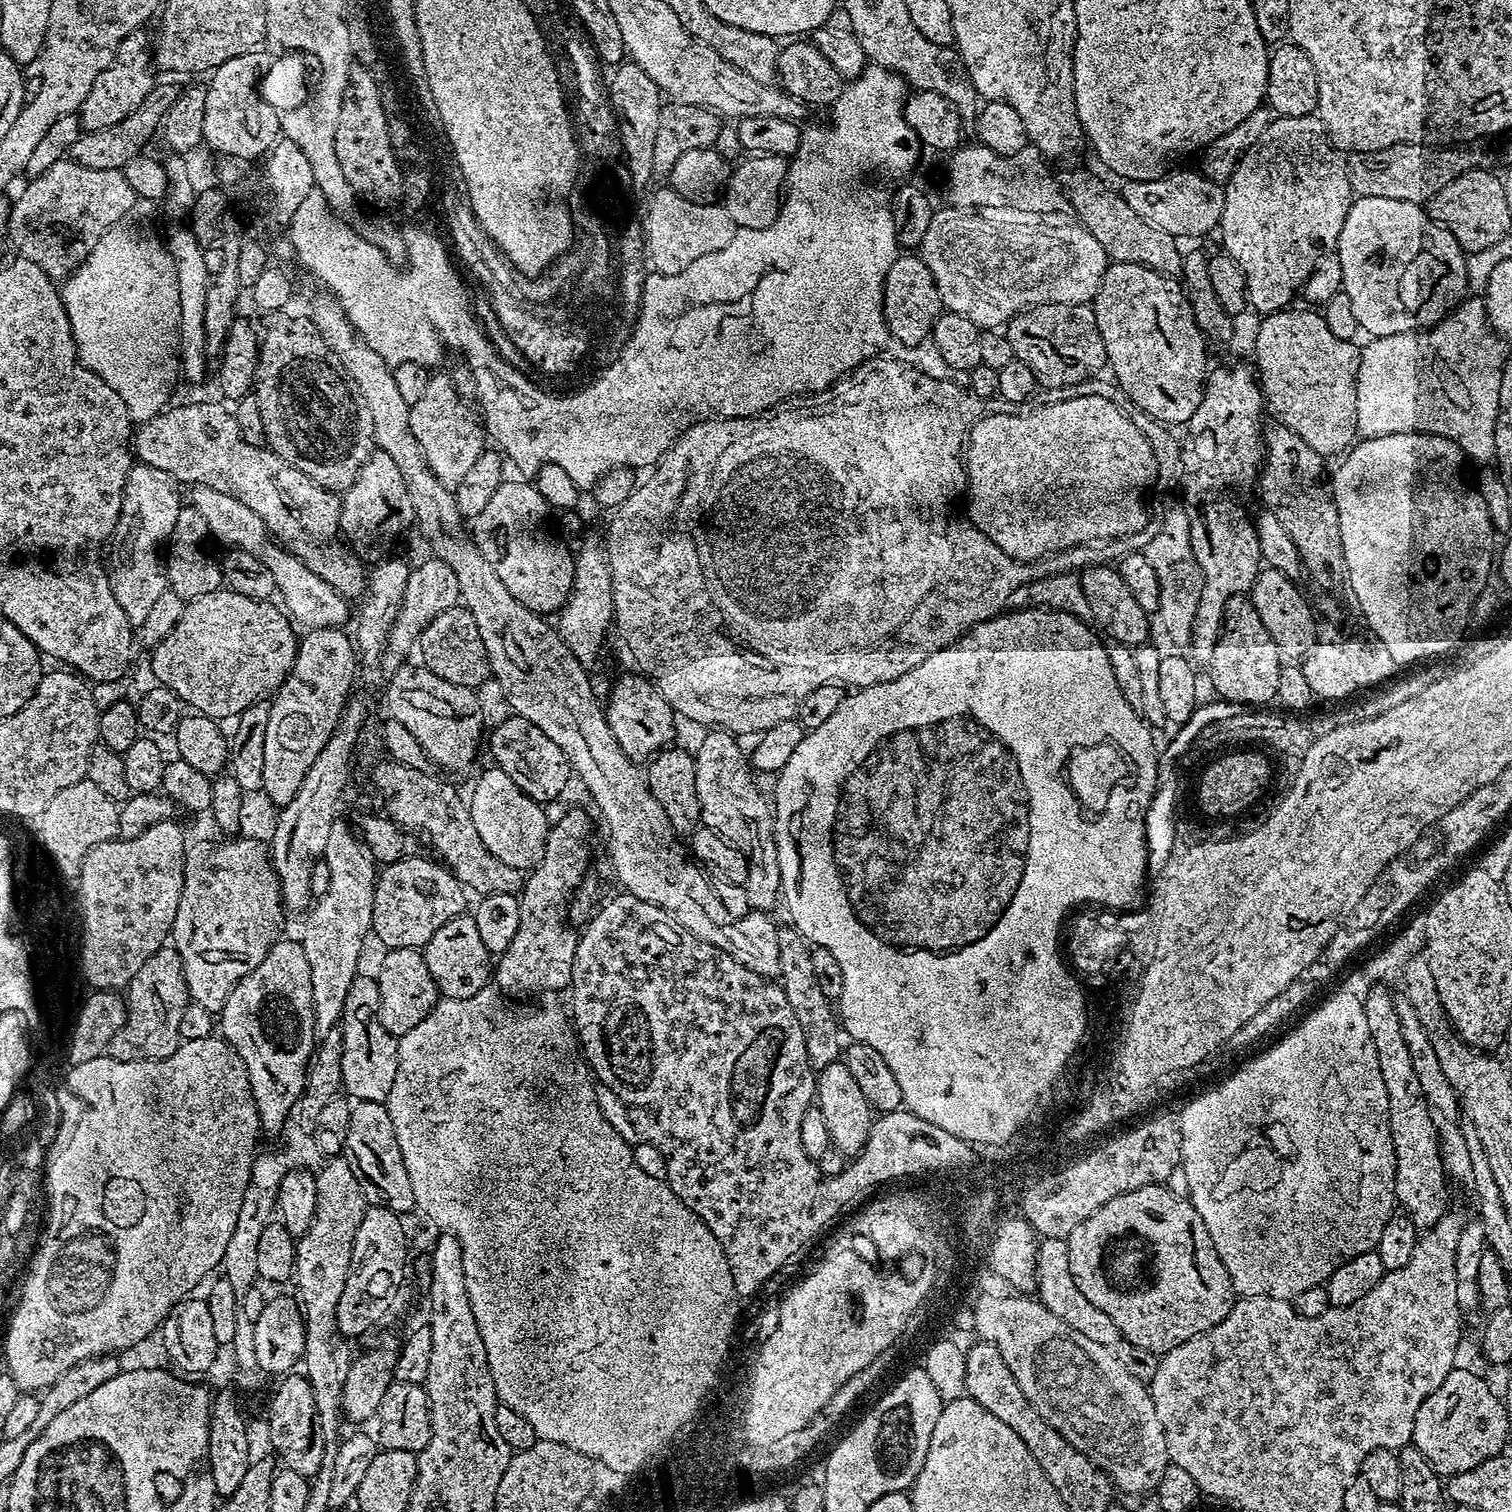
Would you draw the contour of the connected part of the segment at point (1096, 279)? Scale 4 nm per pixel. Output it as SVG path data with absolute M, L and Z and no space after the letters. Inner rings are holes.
M968 214L960 215L964 216L937 219L930 230L926 230L922 255L946 293L951 311L961 312L982 330L1003 329L1009 320L1028 308L1043 304L1086 304L1095 301L1100 293L1110 263L1108 251L1092 232L1079 223L1028 224L1023 228L1016 220L980 220L972 236L971 218Z

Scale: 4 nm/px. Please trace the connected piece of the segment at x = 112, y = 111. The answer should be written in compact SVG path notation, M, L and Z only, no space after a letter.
M147 31L132 32L124 39L120 45L115 60L112 65L105 70L96 80L88 97L84 99L84 104L79 108L78 115L85 133L106 130L110 126L118 126L124 120L130 118L130 114L137 112L139 108L145 107L149 103L148 95L152 92L152 72L154 73L154 52L150 47L150 36Z

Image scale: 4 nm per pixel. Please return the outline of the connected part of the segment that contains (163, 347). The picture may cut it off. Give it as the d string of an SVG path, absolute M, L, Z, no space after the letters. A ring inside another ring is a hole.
M136 230L108 233L89 259L63 281L62 295L72 322L72 333L80 346L80 359L122 394L137 417L149 418L171 403L176 376L180 374L180 312L172 312L172 308L179 308L179 292L172 292L171 281L176 273L162 262L160 252L156 252L156 248L140 248L140 244L128 248L128 240L136 240ZM136 260L156 260L156 264L143 268L136 266Z

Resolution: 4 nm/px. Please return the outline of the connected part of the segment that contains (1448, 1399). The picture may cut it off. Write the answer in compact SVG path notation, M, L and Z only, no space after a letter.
M1457 1366L1426 1398L1416 1416L1412 1444L1434 1466L1441 1477L1462 1474L1462 1470L1474 1470L1482 1462L1501 1455L1508 1440L1509 1409L1505 1408L1501 1397L1492 1393L1492 1388L1476 1372Z

